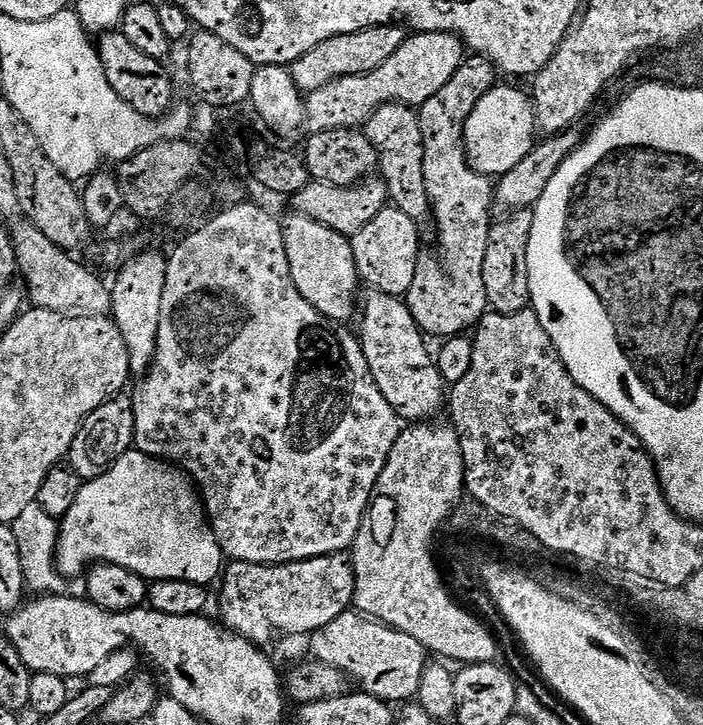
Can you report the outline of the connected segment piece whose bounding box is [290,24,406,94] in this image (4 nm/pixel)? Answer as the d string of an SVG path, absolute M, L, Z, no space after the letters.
M383 24L362 30L358 34L342 34L338 38L326 38L326 42L318 42L314 50L302 54L290 66L292 78L300 88L301 93L307 94L318 90L318 86L326 86L326 82L334 82L338 78L346 78L350 74L367 74L370 70L378 70L382 62L387 62L394 50L402 46L406 39L403 27L394 24Z

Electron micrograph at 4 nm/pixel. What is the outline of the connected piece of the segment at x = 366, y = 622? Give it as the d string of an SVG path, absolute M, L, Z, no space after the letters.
M349 610L342 613L338 618L334 618L334 622L329 622L326 626L322 626L316 632L311 633L311 640L311 655L315 659L326 662L326 666L334 666L338 670L342 670L359 691L370 694L379 700L385 700L387 704L393 706L415 701L419 697L422 674L430 663L430 653L428 649L422 646L422 642L410 638L410 634L402 634L402 630L386 626L380 620L372 620L368 616L360 615L355 610Z

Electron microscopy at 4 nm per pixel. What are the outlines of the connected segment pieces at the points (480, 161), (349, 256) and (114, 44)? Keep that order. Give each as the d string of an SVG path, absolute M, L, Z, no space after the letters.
M491 88L478 106L474 106L464 127L464 153L468 155L468 164L489 178L499 178L514 170L514 166L530 154L537 140L536 109L530 103L529 93L516 88Z
M292 212L283 217L280 229L286 242L286 258L290 262L290 278L294 278L294 286L298 286L298 294L331 320L348 322L352 316L352 307L357 307L356 284L358 273L354 262L352 241L347 236L338 234L338 230L330 230L330 226L322 226L322 222L314 222L314 218L306 218L302 214Z
M104 34L98 40L100 62L104 67L106 82L114 86L114 94L132 108L140 118L159 118L172 107L172 80L161 61L142 54L123 34Z

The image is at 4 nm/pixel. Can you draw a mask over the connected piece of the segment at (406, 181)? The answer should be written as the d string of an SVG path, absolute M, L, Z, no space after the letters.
M406 104L382 106L370 114L370 118L362 125L362 131L376 151L378 175L386 182L391 207L414 218L416 224L427 225L432 219L432 207L426 194L426 178L422 171L424 143L417 109Z

